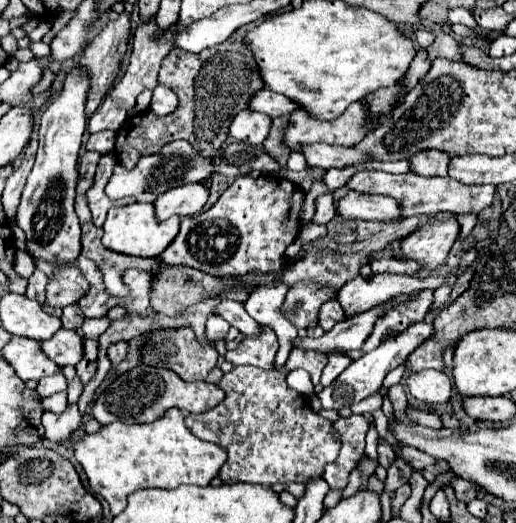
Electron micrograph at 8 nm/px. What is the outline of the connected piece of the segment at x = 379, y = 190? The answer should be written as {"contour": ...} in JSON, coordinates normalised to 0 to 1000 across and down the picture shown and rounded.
{"contour":[[[698,325],[690,329],[671,356],[694,356],[694,359],[674,359],[690,363],[702,371],[744,371],[760,375],[771,394],[779,398],[779,413],[810,413],[810,409],[845,409],[845,405],[876,405],[876,409],[895,409],[895,405],[930,405],[946,398],[957,382],[957,356],[907,356],[895,348],[876,344],[872,337],[837,337],[822,340],[802,329],[791,333],[748,333],[748,329],[729,329],[729,325]]]}

